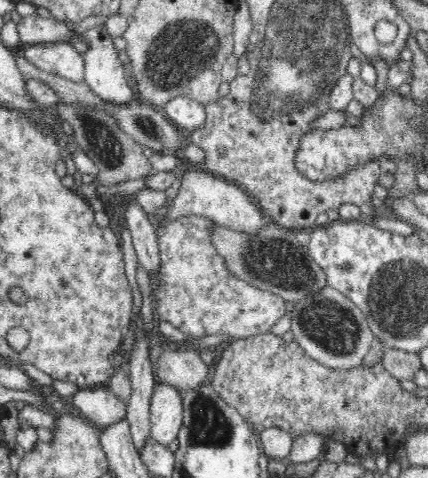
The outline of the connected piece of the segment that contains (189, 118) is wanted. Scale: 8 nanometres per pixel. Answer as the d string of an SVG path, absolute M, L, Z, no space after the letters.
M190 96L177 97L166 102L161 110L167 118L175 123L175 126L189 132L203 126L206 118L204 105L195 102L195 99Z

